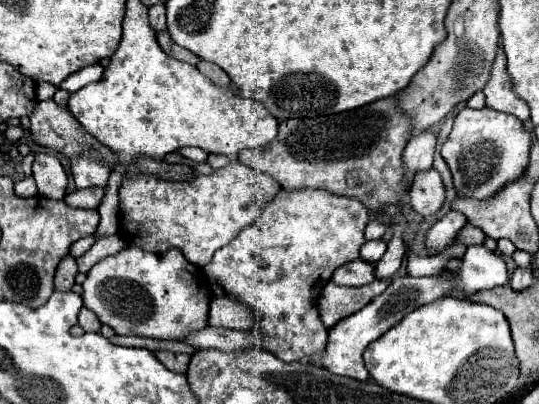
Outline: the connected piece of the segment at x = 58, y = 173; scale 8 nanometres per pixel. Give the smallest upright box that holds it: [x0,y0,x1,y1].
[32,154,68,200]

